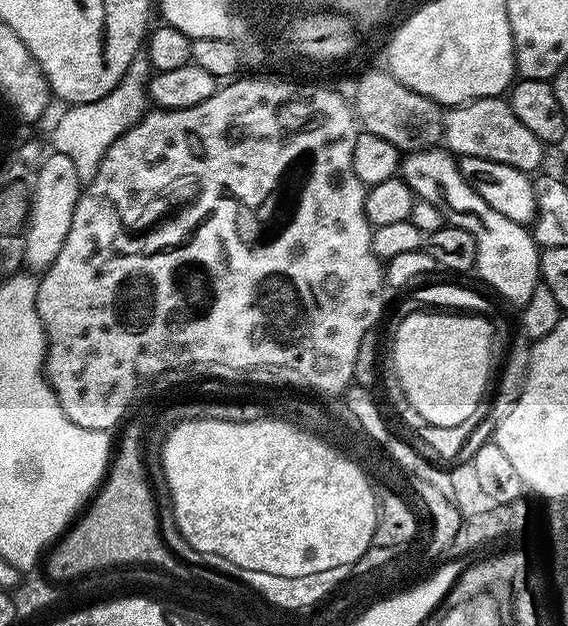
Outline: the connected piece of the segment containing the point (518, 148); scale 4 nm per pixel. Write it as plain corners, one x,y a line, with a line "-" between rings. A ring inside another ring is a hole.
507,98
475,99
469,103
461,103
459,107
449,107
444,111
444,134
442,143
453,155
459,157
486,157
486,161
498,161
502,165
514,165
514,169
536,173
541,170
540,162
544,159
545,144
541,143
518,117
514,117
514,109

